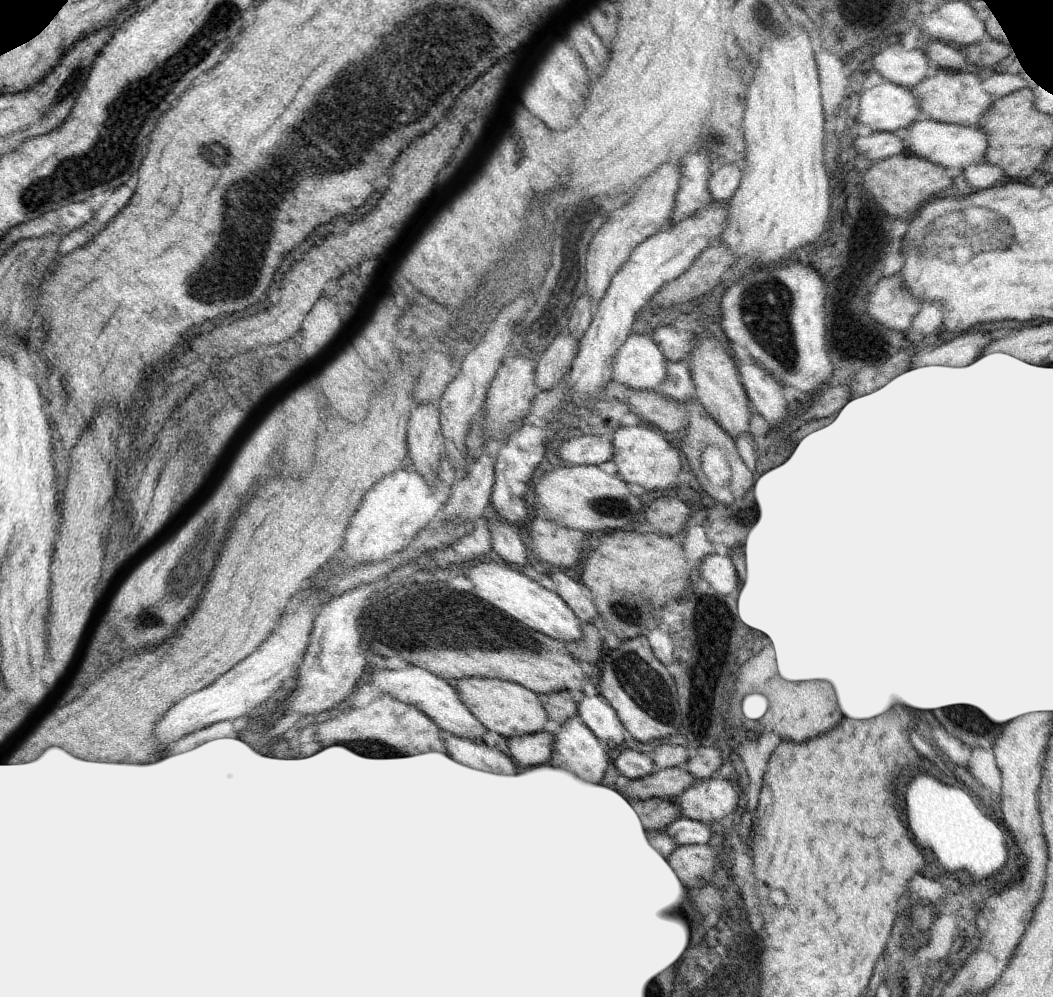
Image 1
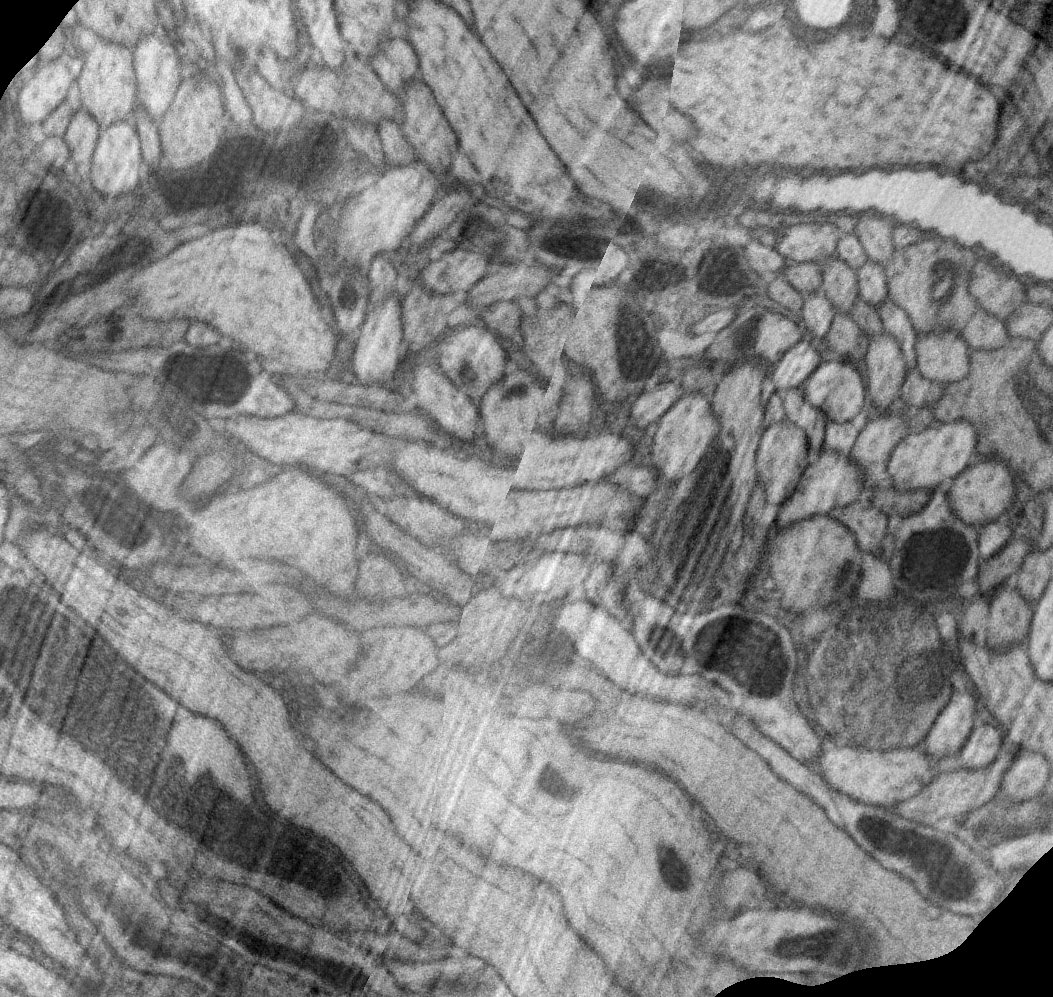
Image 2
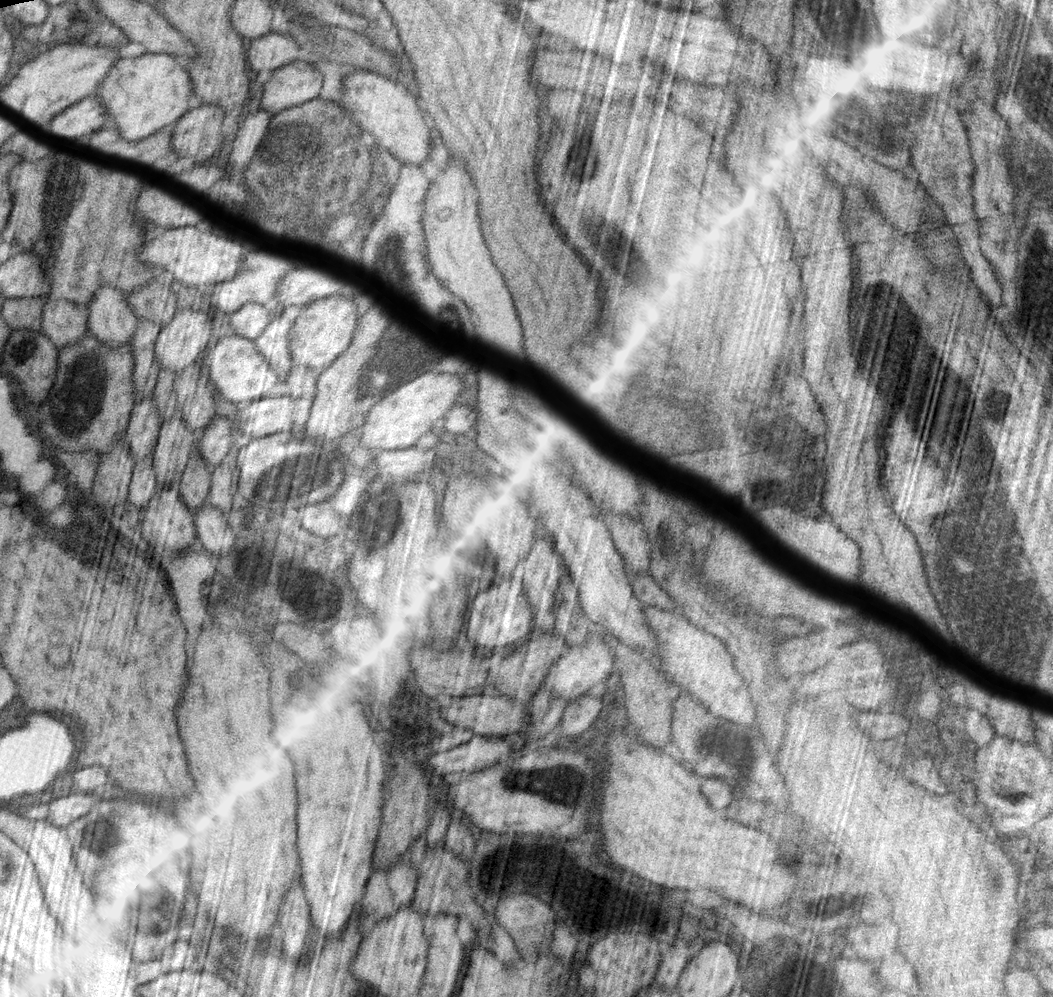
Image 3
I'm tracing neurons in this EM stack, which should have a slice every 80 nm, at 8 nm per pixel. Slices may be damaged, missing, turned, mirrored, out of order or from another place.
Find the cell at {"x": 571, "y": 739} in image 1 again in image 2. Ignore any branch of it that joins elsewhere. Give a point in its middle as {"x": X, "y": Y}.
{"x": 837, "y": 389}

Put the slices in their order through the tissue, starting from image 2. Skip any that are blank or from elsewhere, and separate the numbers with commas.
2, 3, 1

